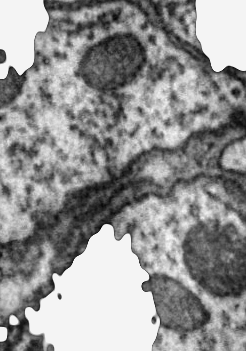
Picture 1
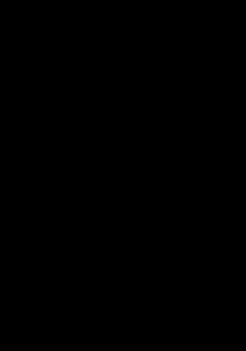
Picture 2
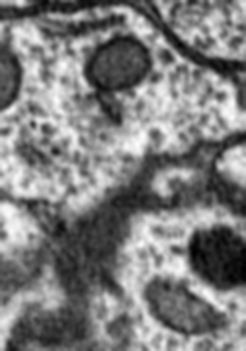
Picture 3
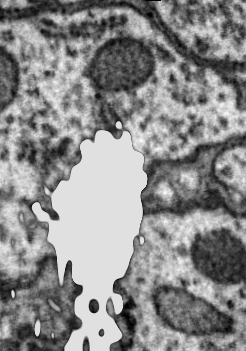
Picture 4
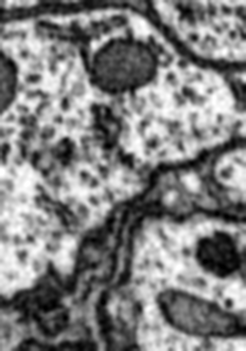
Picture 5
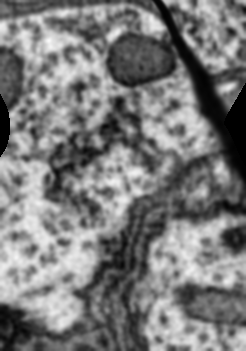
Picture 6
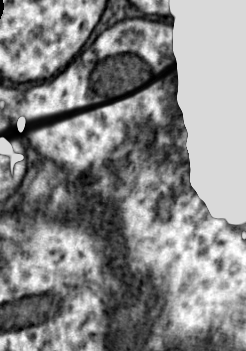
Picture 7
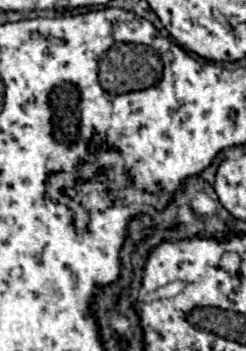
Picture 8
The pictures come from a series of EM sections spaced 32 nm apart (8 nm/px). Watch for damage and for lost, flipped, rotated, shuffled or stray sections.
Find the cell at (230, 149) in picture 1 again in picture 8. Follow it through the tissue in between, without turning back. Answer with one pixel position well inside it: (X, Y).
(241, 186)

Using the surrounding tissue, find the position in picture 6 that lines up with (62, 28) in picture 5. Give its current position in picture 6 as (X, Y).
(78, 19)

